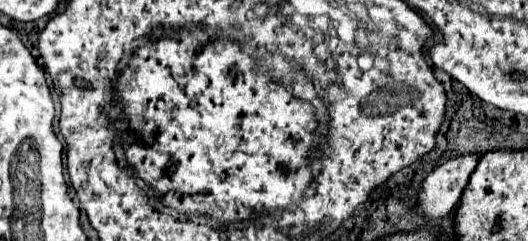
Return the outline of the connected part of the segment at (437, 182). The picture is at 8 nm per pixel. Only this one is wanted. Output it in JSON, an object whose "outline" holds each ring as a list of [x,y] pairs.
{"outline":[[[469,152],[437,166],[421,184],[419,204],[427,218],[443,218],[459,202],[471,174],[479,164],[479,154]]]}

